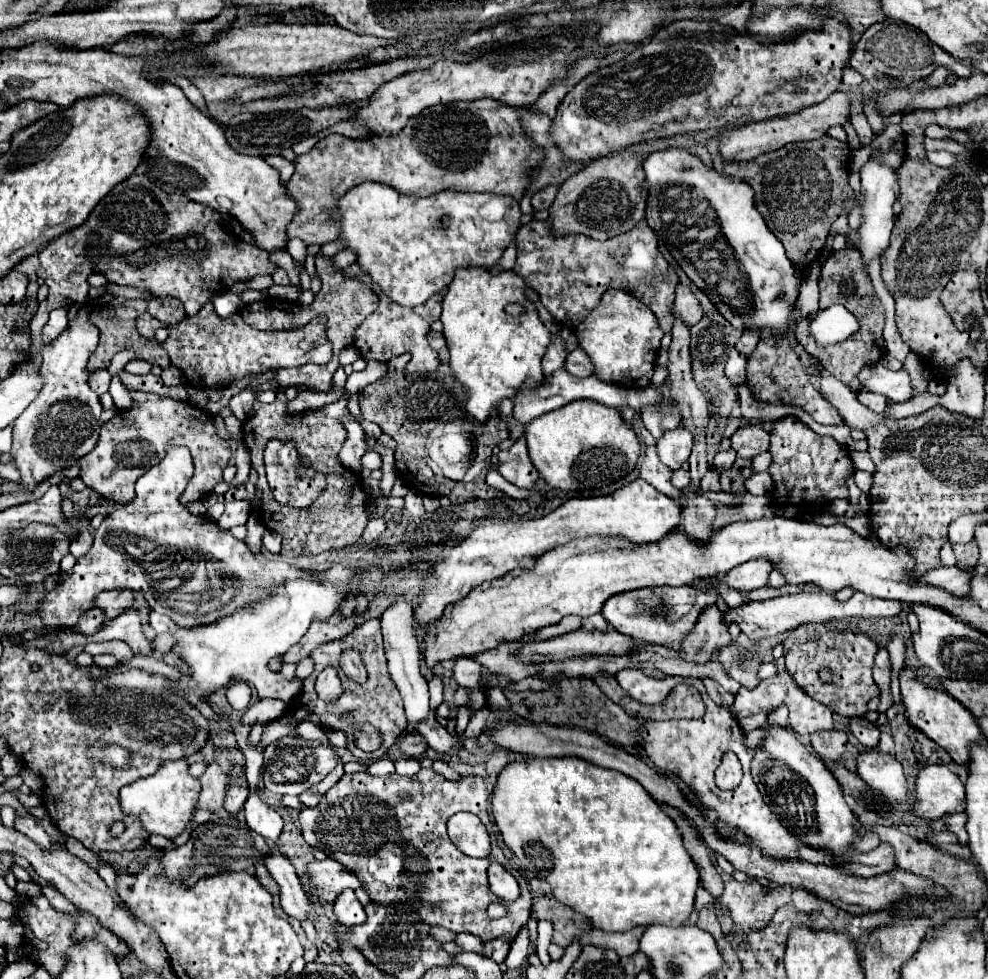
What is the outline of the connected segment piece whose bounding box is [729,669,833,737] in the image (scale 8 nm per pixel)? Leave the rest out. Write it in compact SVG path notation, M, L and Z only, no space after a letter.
M779 669L773 677L761 681L755 689L745 689L741 687L739 693L735 695L735 701L733 705L729 707L731 715L735 719L741 719L741 717L751 717L751 715L757 715L757 713L771 713L773 709L779 709L781 705L785 705L789 709L789 725L793 727L795 733L799 733L801 737L807 737L815 731L821 731L821 729L833 729L833 711L829 707L825 707L823 703L817 703L815 699L811 699L801 687L799 683L793 679L793 675L785 669Z

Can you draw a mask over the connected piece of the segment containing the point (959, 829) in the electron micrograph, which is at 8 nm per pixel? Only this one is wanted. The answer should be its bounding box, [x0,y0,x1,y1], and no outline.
[945,813,969,843]

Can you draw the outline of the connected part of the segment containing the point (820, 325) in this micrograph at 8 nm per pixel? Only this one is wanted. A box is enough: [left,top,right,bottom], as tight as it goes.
[811,305,859,347]

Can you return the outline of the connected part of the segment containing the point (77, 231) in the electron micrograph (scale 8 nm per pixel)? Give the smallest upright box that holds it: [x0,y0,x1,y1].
[31,175,277,367]

